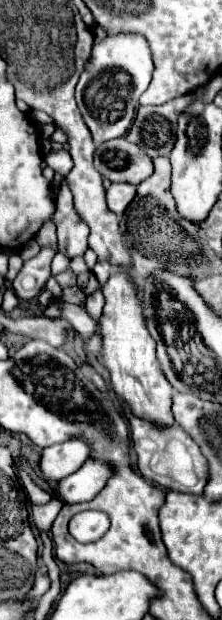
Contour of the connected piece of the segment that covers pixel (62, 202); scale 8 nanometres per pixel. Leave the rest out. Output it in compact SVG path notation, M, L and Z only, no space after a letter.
M61 183L57 195L57 211L55 211L55 225L59 229L59 251L65 253L69 259L83 255L87 249L89 229L87 223L81 221L79 213L73 205L73 195L67 183Z

